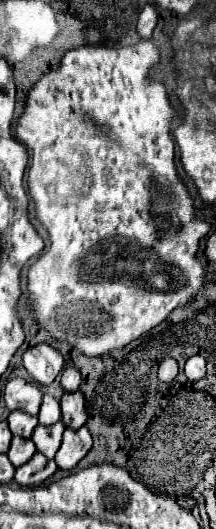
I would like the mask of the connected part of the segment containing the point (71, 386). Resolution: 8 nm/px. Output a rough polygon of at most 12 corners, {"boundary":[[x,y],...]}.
{"boundary":[[65,366],[61,372],[63,390],[75,392],[81,384],[79,370]]}

